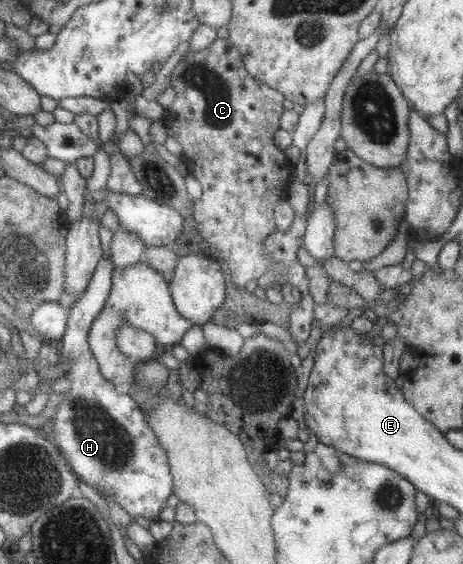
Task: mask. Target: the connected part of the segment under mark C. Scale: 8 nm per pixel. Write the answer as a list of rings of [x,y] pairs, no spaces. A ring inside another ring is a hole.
[[[217,37],[217,40],[213,41],[209,47],[187,53],[172,70],[169,85],[174,88],[176,95],[173,103],[164,109],[163,121],[165,127],[167,127],[167,135],[172,136],[183,147],[183,161],[185,165],[187,165],[188,173],[192,174],[195,179],[201,183],[201,187],[203,188],[201,198],[193,203],[197,230],[205,239],[206,244],[209,244],[209,246],[211,246],[210,248],[215,253],[218,253],[222,262],[225,262],[228,272],[233,276],[233,282],[235,282],[237,286],[245,287],[247,282],[258,279],[271,269],[270,259],[264,254],[265,246],[263,246],[263,241],[267,239],[269,234],[278,229],[274,219],[274,206],[277,205],[278,201],[287,197],[290,182],[295,175],[295,165],[288,159],[281,148],[275,146],[274,140],[275,133],[280,129],[280,119],[285,112],[283,100],[286,98],[281,92],[269,87],[267,84],[257,81],[257,79],[251,75],[250,71],[247,71],[245,68],[240,50],[231,43],[229,39],[219,37]]]

